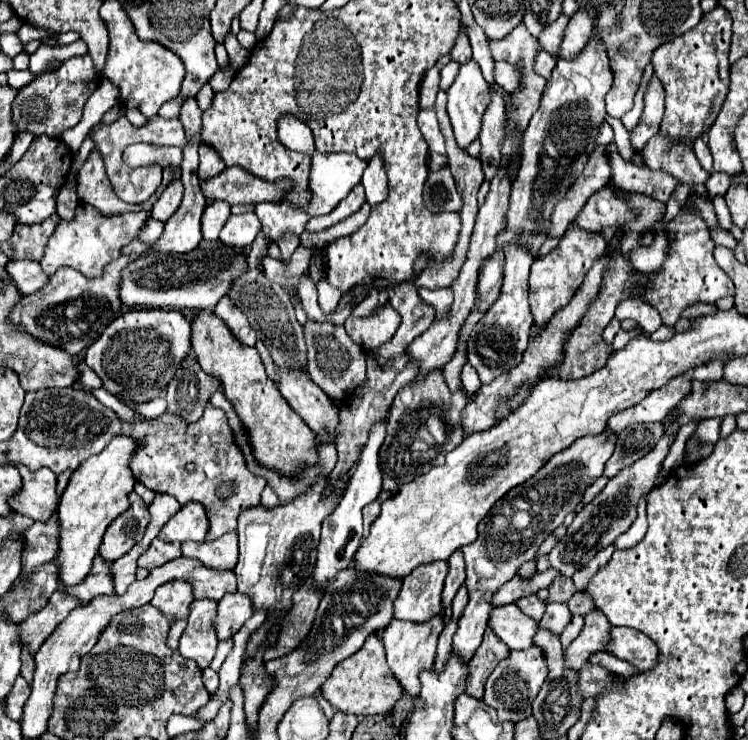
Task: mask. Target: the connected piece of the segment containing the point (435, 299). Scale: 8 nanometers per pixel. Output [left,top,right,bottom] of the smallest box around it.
[418,288,454,320]

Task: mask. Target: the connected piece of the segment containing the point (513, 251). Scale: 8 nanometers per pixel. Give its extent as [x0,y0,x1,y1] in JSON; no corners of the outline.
[468,246,534,384]

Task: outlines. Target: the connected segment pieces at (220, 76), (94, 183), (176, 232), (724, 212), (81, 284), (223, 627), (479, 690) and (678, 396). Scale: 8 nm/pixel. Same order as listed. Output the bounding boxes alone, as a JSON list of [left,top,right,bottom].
[[210,64,236,90],[78,150,156,216],[146,144,206,254],[712,196,732,228],[10,256,138,356],[216,592,254,640],[468,626,510,698],[602,376,690,436]]

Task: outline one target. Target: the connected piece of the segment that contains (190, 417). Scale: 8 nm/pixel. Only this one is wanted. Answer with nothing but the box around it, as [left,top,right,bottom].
[168,356,220,422]

